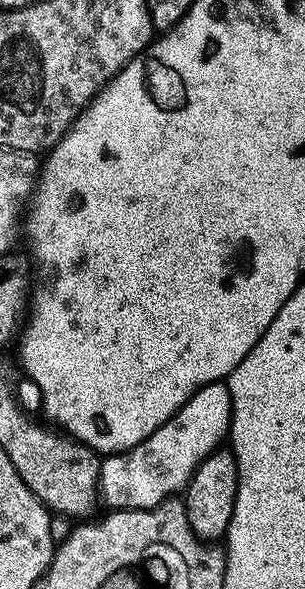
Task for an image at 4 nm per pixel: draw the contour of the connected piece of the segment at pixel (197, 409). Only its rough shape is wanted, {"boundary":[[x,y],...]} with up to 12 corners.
{"boundary":[[223,381],[101,465],[117,509],[158,509],[231,432]]}

